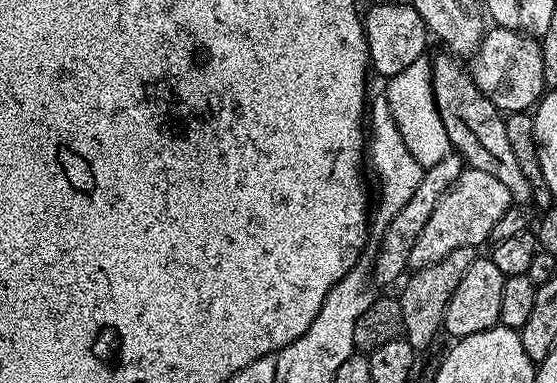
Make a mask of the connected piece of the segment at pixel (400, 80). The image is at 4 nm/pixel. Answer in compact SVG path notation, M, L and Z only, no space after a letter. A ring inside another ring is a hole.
M422 55L402 72L394 73L386 82L382 96L387 101L390 115L400 131L400 137L410 151L412 157L423 167L436 165L441 158L451 154L452 148L443 119L435 104L433 87L433 62L431 58ZM389 81L389 82L388 82Z

